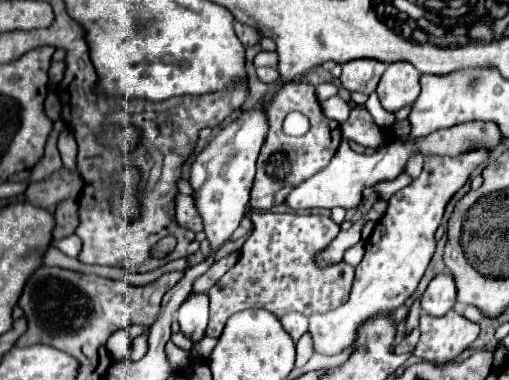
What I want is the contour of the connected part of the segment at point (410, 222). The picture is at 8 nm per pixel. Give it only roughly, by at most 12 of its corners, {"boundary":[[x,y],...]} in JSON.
{"boundary":[[486,148],[428,156],[366,240],[348,302],[310,316],[314,352],[340,354],[366,320],[414,294],[446,204]]}

